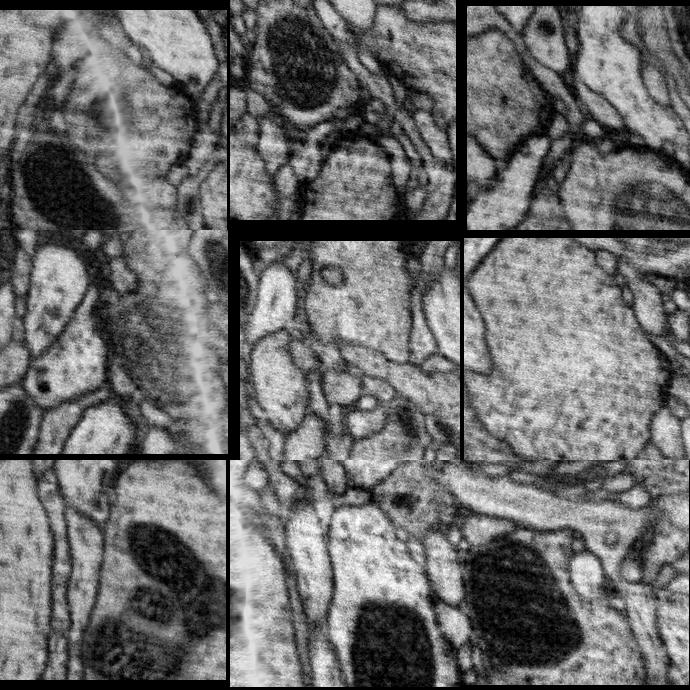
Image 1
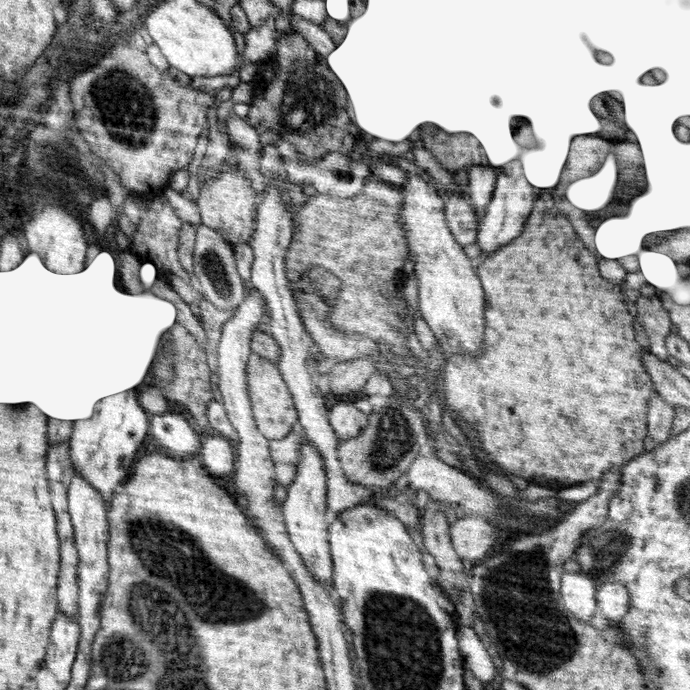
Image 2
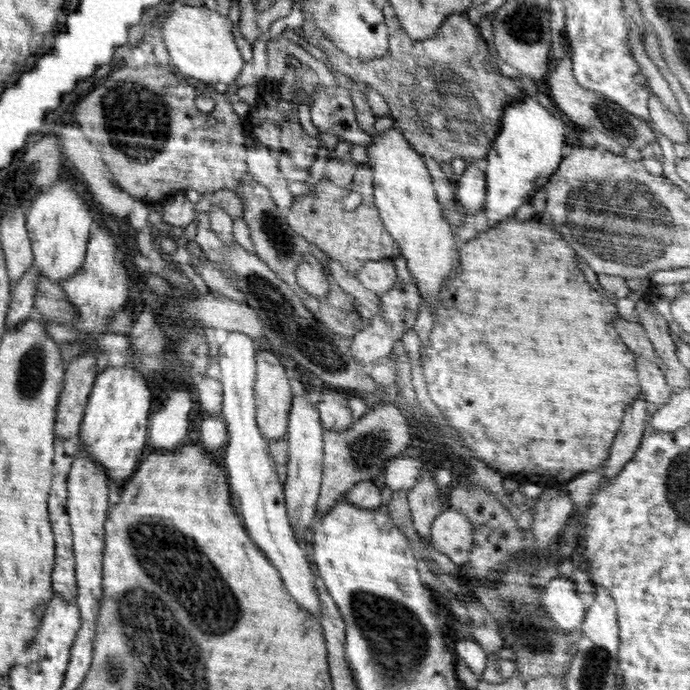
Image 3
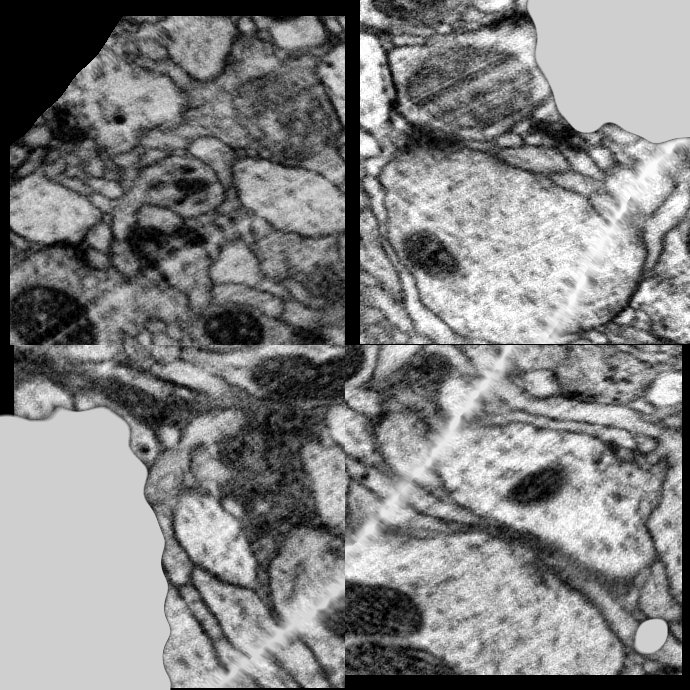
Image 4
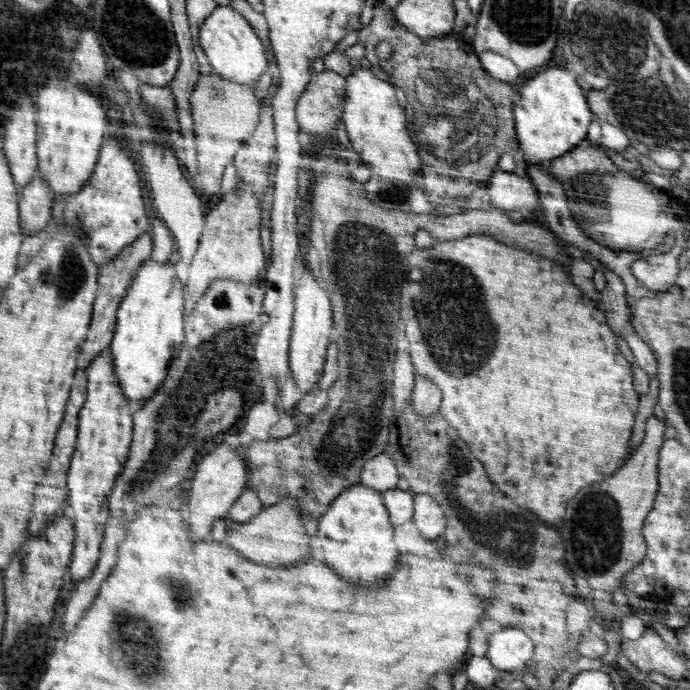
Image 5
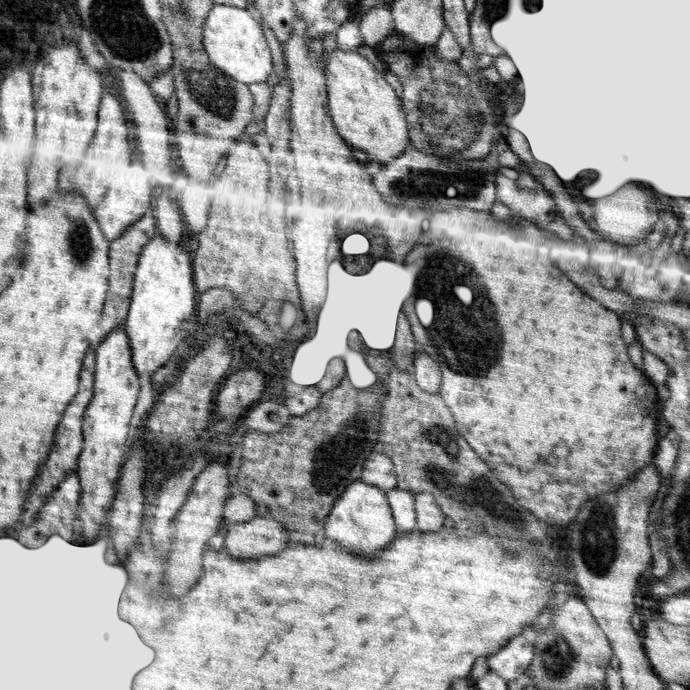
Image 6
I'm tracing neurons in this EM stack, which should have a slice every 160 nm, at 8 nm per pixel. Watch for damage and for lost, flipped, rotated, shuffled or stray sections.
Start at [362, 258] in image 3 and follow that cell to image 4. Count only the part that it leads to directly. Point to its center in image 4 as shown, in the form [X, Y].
[281, 252]

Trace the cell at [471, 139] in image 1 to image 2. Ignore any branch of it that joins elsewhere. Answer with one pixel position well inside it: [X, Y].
[482, 181]

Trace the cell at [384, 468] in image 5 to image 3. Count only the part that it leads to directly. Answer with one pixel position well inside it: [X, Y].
[402, 474]

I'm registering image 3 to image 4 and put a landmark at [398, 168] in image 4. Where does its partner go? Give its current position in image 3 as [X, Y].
[492, 235]

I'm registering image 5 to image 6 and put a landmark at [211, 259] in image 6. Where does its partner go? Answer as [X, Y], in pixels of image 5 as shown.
[206, 258]

